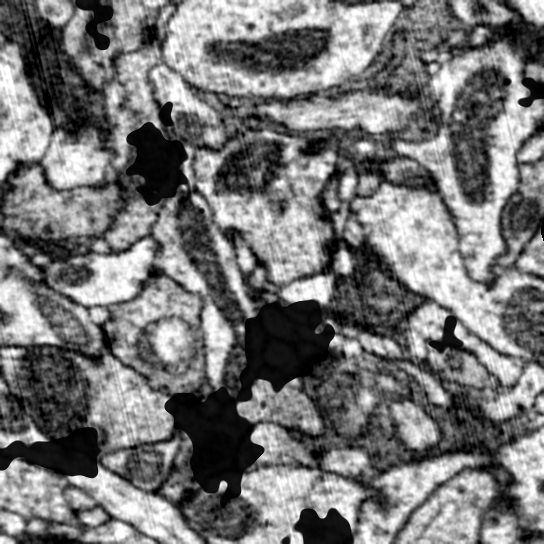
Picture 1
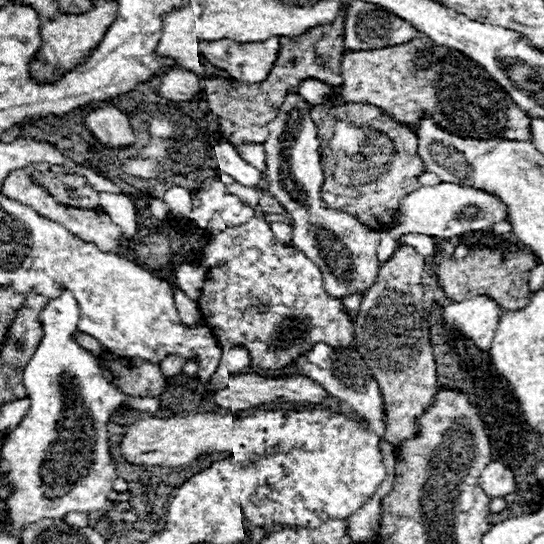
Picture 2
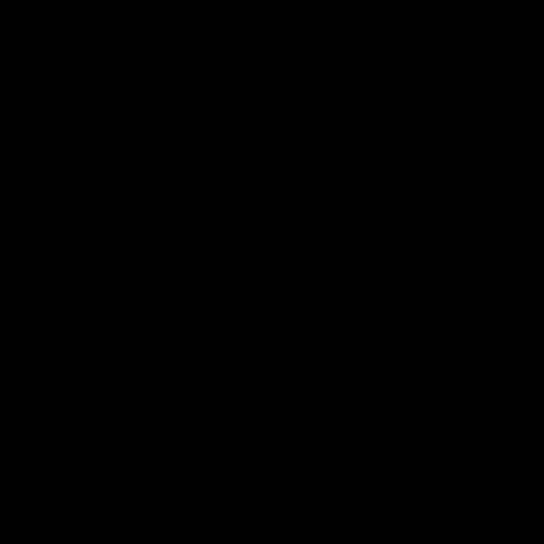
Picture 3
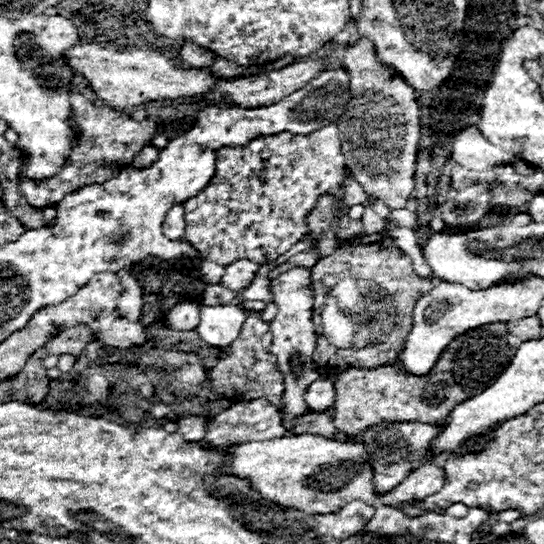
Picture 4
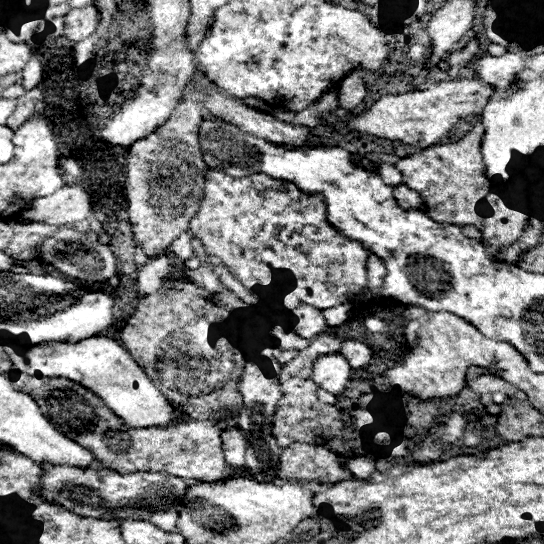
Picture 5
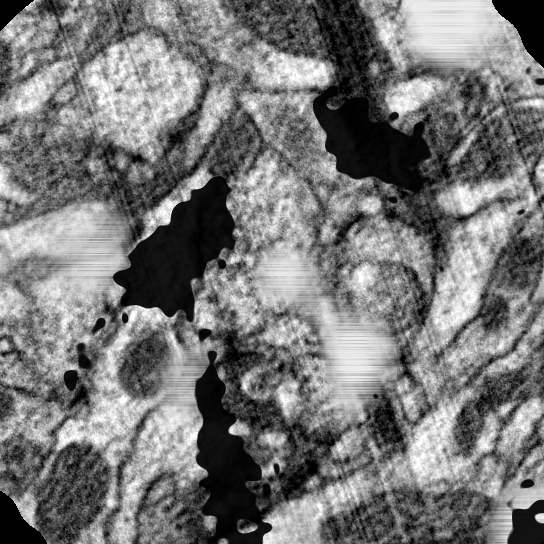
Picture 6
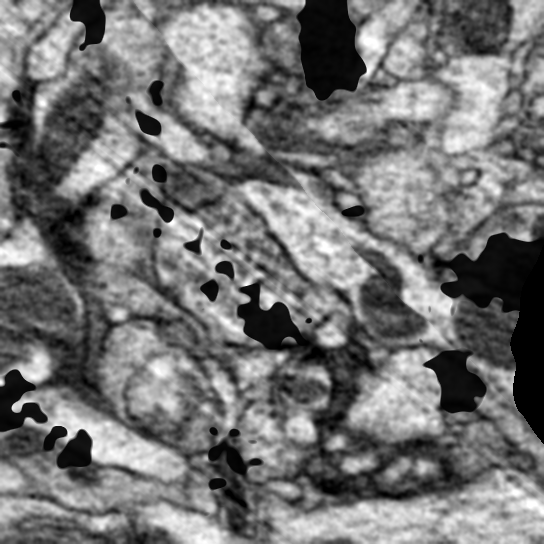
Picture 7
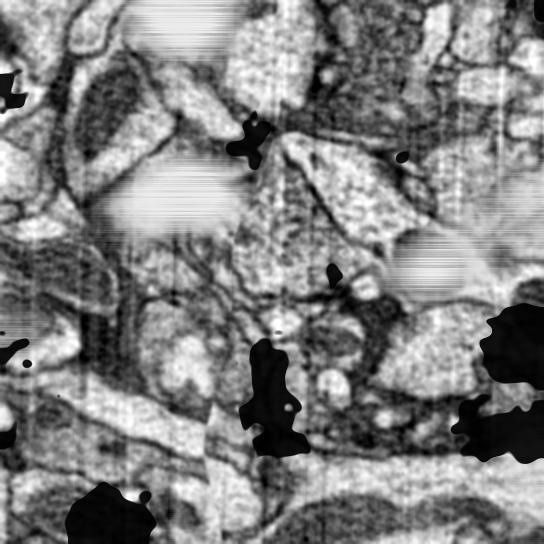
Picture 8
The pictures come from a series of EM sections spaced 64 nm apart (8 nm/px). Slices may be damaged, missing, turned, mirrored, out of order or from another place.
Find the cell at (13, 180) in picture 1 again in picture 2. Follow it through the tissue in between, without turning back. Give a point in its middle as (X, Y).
(503, 276)

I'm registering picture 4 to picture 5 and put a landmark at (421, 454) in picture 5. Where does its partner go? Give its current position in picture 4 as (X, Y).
(134, 415)

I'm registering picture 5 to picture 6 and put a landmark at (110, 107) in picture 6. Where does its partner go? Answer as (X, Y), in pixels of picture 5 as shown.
(306, 44)

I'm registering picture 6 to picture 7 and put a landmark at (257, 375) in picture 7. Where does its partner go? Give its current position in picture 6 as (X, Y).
(296, 338)

